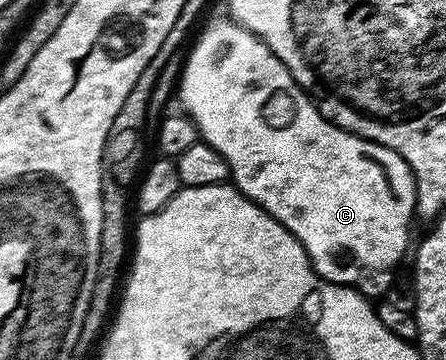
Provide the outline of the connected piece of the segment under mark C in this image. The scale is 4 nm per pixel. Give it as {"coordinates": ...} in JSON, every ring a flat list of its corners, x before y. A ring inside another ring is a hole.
{"coordinates":[[224,17,218,23,213,23,197,39,189,60,185,63,185,72,181,75,181,107,180,110,192,119,197,126,198,136,207,145,211,145,227,161,232,182,238,191,241,191,253,203,257,203,275,221,282,223,287,230,303,245,303,249,309,254,313,263,313,270,332,283,341,283,345,287,359,289,366,297,381,295,393,283,393,270,397,262,405,255,405,246,409,243,409,222,414,222,415,208,417,205,417,190,413,184,413,174,409,166,391,149,383,145,373,143,370,139,360,139,358,135,352,135,349,131,339,129,331,121,319,113,319,109,312,99,306,95,305,90,293,80,287,65,275,57,262,39,250,33,246,27,234,23,232,18]]}

